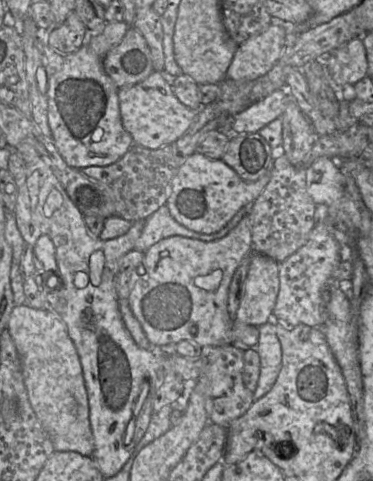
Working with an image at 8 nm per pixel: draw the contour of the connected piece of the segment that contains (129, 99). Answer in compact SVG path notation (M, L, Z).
M153 71L142 82L120 87L119 108L123 127L132 136L134 145L148 149L158 149L175 142L189 129L197 111L185 106L175 96L171 82L176 77Z

